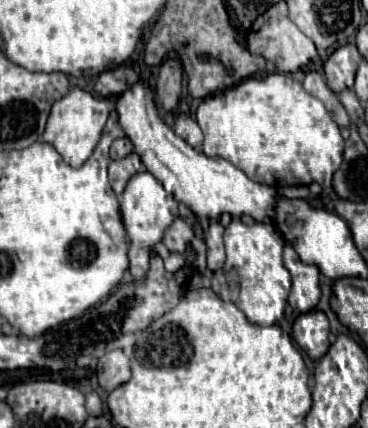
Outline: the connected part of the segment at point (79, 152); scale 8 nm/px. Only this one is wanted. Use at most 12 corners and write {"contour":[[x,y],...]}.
{"contour":[[71,88],[51,108],[43,140],[79,168],[113,102]]}

